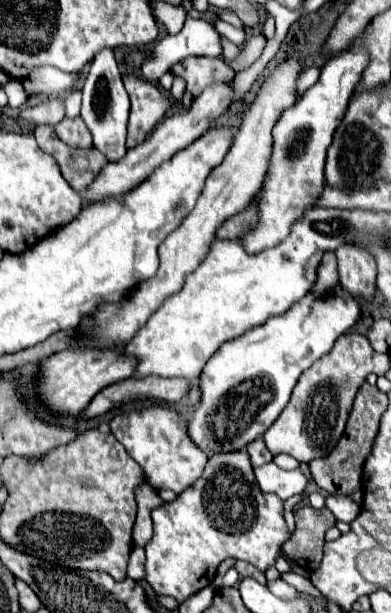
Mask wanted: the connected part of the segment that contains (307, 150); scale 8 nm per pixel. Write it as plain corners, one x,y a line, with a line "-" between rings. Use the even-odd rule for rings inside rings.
349,47
345,53
329,59
321,69
319,81
307,89
293,107
281,113
273,127
273,153
269,159
269,171
261,187
261,197
255,201
257,223
251,231
239,235
239,241
247,253
261,253
263,249
285,241
291,233
291,227
301,221
305,211
319,201
325,185
323,169
327,147
331,145
333,133
345,115
353,87
359,81
365,65
367,53
363,49

